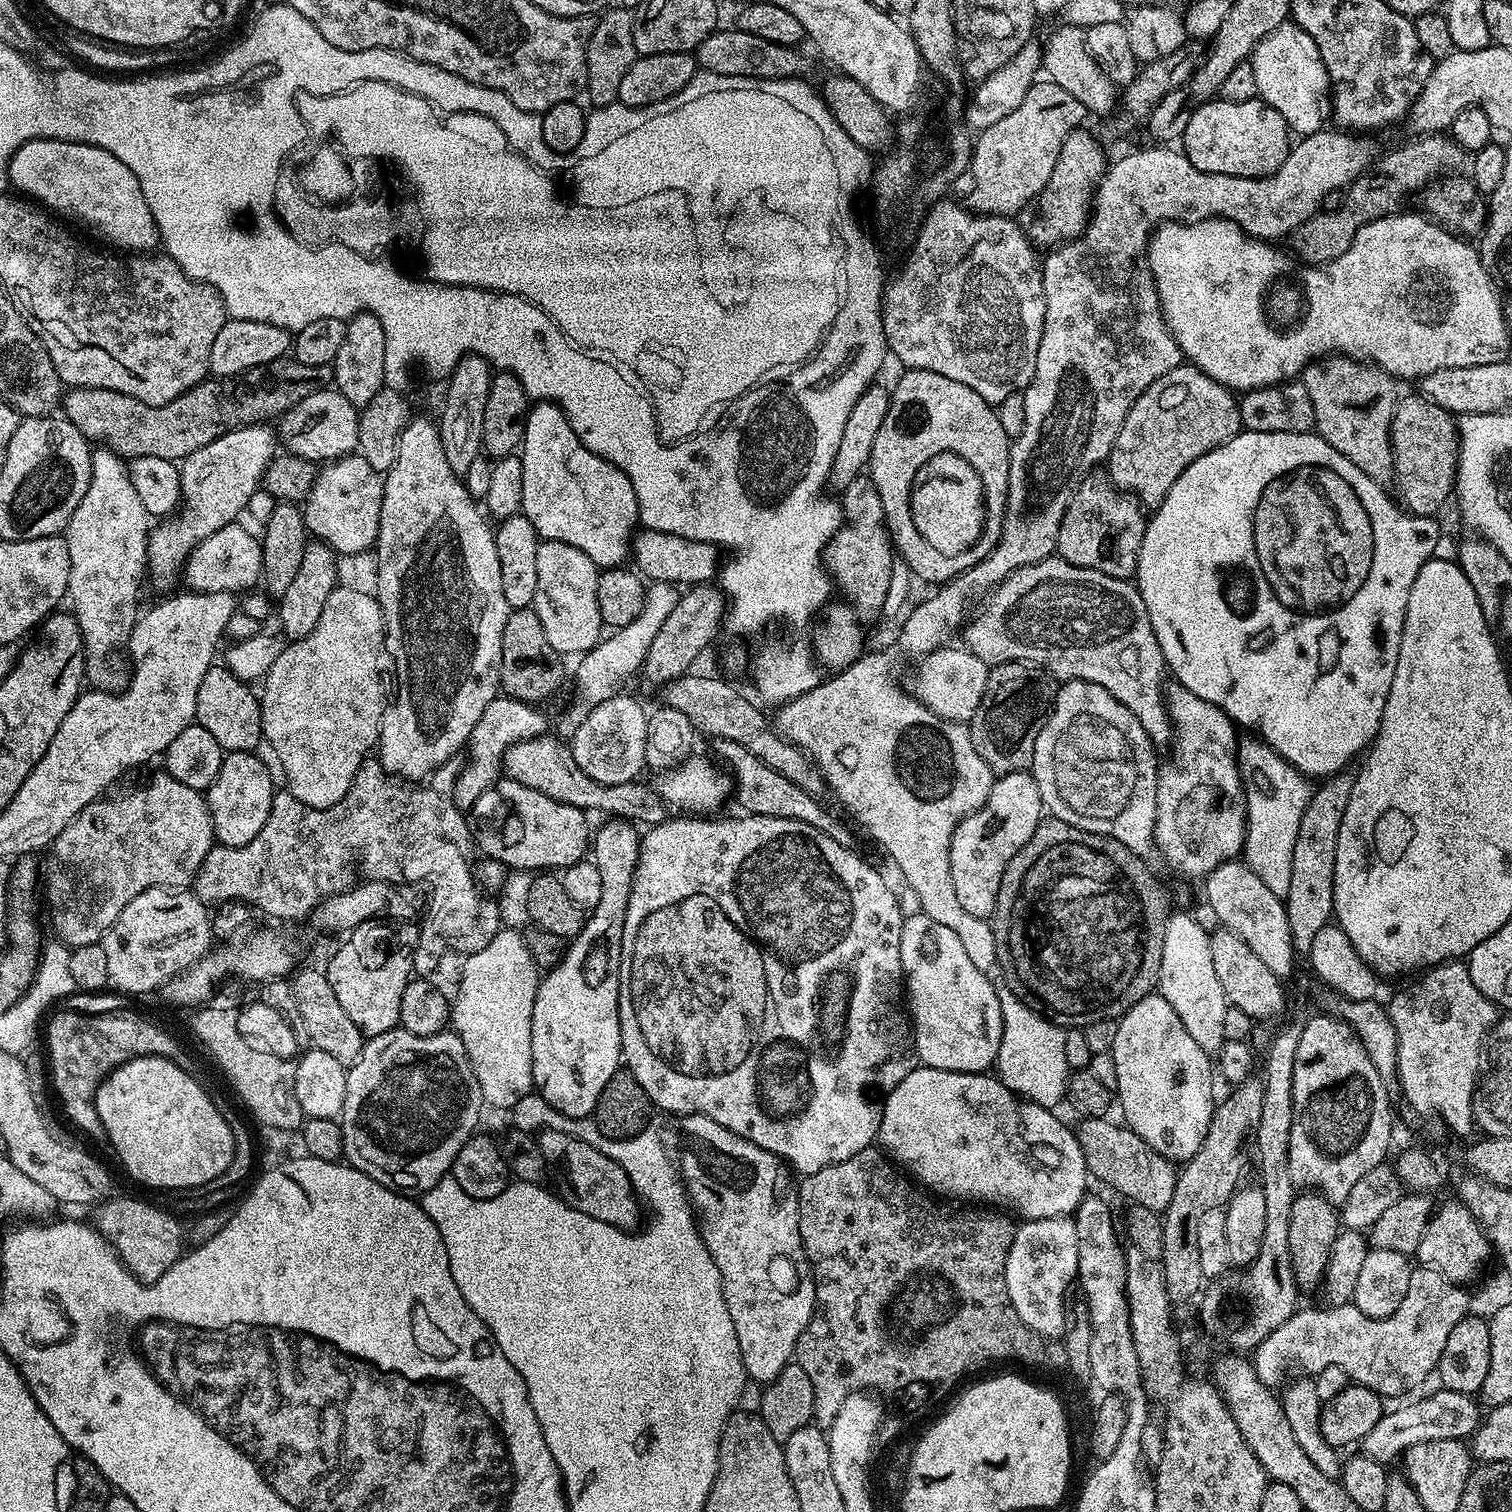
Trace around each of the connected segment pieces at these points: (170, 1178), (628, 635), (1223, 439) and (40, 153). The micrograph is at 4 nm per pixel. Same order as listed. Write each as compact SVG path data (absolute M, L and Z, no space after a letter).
M139 1056L122 1066L118 1066L109 1076L105 1076L104 1081L100 1083L100 1089L96 1091L96 1109L98 1110L98 1118L102 1118L107 1143L112 1143L112 1148L120 1155L125 1170L138 1183L149 1184L152 1188L191 1188L191 1190L197 1190L206 1182L210 1182L211 1179L218 1178L230 1166L232 1155L235 1152L234 1134L231 1133L231 1128L227 1124L221 1105L213 1100L209 1089L204 1089L196 1079L197 1077L193 1073L182 1070L182 1066L178 1066L166 1058Z
M652 582L645 589L642 614L638 614L638 617L634 618L629 626L615 629L590 651L579 657L580 662L576 668L576 692L570 708L561 714L557 726L555 723L555 735L566 742L571 741L579 727L589 718L594 707L600 706L602 702L616 696L621 691L620 686L624 680L643 667L655 635L661 633L663 623L680 601L680 597L679 589L675 585Z
M1182 362L1146 386L1138 402L1130 406L1108 455L1106 475L1117 488L1132 493L1145 509L1155 510L1190 462L1230 442L1241 431L1240 405L1233 389L1214 382L1195 364Z
M28 140L10 158L7 183L13 184L17 193L31 198L49 213L60 218L69 216L72 220L81 220L86 227L105 236L114 247L125 248L125 253L148 254L155 249L152 247L160 244L160 231L154 222L154 214L150 214L150 206L146 206L146 194L142 194L138 178L134 178L133 172L122 166L114 154L98 146L80 144L77 140Z

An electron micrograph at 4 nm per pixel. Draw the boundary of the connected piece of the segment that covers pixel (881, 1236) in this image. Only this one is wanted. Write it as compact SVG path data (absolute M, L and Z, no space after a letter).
M875 1147L854 1154L854 1158L846 1158L846 1162L826 1166L803 1177L799 1182L800 1241L806 1250L808 1261L812 1263L816 1309L812 1311L812 1321L808 1323L808 1328L803 1336L798 1338L794 1360L802 1366L802 1370L806 1370L810 1383L814 1385L814 1420L819 1427L825 1430L829 1428L838 1414L838 1406L842 1406L842 1402L846 1402L852 1392L871 1390L881 1397L889 1396L900 1404L928 1404L931 1400L938 1399L943 1392L950 1391L967 1372L976 1372L979 1368L986 1367L991 1360L1017 1360L1020 1364L1040 1364L1045 1359L1045 1341L1034 1330L1030 1330L1030 1326L1026 1326L1022 1318L1018 1318L1018 1310L1014 1310L1006 1290L1004 1267L1017 1230L1017 1225L1011 1224L1007 1215L996 1210L959 1212L956 1208L947 1208L944 1205L947 1203L937 1202L931 1195L921 1191L883 1151Z

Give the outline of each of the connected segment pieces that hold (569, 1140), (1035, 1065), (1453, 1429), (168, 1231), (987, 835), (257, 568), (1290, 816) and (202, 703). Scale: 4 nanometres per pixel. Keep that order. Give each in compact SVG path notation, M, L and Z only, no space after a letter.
M556 1126L545 1127L548 1129L539 1134L538 1141L546 1164L552 1172L556 1171L554 1191L561 1201L598 1222L625 1230L639 1229L642 1224L641 1205L626 1170L622 1170L622 1166L613 1158L602 1154L602 1150L590 1146L590 1142L571 1136L559 1127L552 1127Z
M1003 975L993 977L995 993L998 994L999 1005L1002 1009L1003 1034L1002 1042L999 1044L999 1054L996 1055L996 1072L1012 1092L1017 1093L1021 1099L1026 1099L1043 1108L1055 1109L1057 1103L1065 1099L1067 1093L1068 1077L1070 1069L1066 1062L1066 1040L1065 1029L1058 1027L1045 1015L1042 1015L1037 1009L1024 1004L1009 988Z
M1443 1386L1437 1389L1437 1392L1432 1392L1429 1396L1424 1396L1421 1400L1406 1405L1405 1408L1396 1408L1393 1412L1385 1411L1378 1422L1371 1427L1370 1432L1361 1440L1361 1453L1386 1466L1394 1458L1399 1459L1410 1446L1430 1441L1463 1441L1471 1437L1482 1423L1481 1405L1479 1403L1476 1405L1472 1396Z
M115 1196L105 1199L95 1209L94 1227L116 1251L129 1272L140 1279L141 1284L156 1284L158 1278L162 1278L162 1274L166 1274L166 1270L170 1270L170 1266L174 1266L185 1255L185 1225L180 1225L175 1215L167 1216L144 1200L135 1200L132 1196Z
M1031 771L1011 772L993 783L986 802L979 810L971 812L961 824L956 825L950 842L950 878L954 878L954 894L958 902L968 913L974 914L974 918L988 920L994 914L994 906L998 902L998 886L1002 886L1002 874L1006 874L1010 858L1014 858L1014 854L1018 854L1018 850L1022 850L1022 846L1034 838L1034 830L1038 830L1044 811Z
M233 522L222 526L222 530L214 530L210 538L206 538L188 555L182 580L183 583L188 583L185 585L194 592L244 594L261 583L263 574L262 550L257 533L255 536L254 533L247 532L240 522Z
M1252 734L1245 736L1248 737L1245 740L1243 737L1236 745L1236 765L1244 784L1248 815L1242 859L1273 894L1283 898L1290 890L1290 862L1294 858L1298 822L1302 822L1302 810L1306 810L1314 788L1309 777L1302 776L1293 764L1286 763L1265 740Z
M227 666L208 668L202 678L202 686L198 686L195 723L201 724L225 753L255 753L256 747L264 740L260 696L251 690L252 688L236 677Z

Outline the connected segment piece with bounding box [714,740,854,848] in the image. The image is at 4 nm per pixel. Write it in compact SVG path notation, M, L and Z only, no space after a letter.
M729 740L715 741L715 759L730 773L734 781L734 800L741 804L743 811L750 816L765 816L766 818L790 818L794 822L806 822L806 826L814 826L814 830L822 830L834 842L852 848L852 832L827 808L817 797L810 795L806 790L790 778L782 778L778 770L766 766L746 746Z

